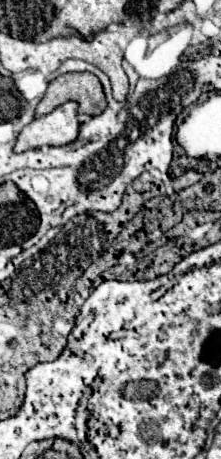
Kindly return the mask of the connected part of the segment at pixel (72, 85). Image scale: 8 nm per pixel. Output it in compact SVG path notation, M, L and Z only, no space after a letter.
M66 73L50 81L44 99L40 101L36 115L48 115L58 105L66 101L78 101L78 113L86 115L100 115L106 109L106 97L102 91L102 83L92 73Z

